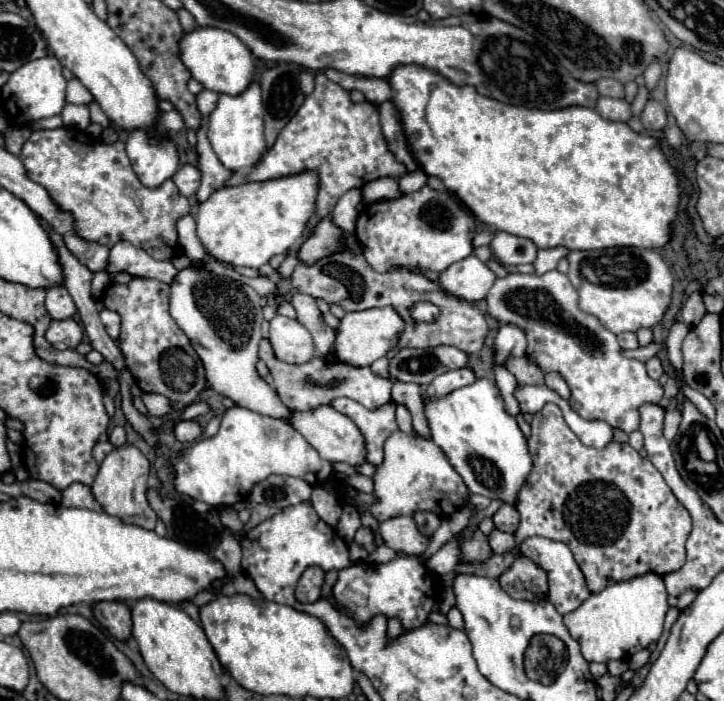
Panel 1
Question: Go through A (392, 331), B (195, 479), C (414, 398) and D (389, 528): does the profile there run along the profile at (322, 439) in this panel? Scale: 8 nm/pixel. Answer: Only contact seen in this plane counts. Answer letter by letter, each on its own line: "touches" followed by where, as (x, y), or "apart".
A: apart
B: touches (310, 444)
C: apart
D: apart

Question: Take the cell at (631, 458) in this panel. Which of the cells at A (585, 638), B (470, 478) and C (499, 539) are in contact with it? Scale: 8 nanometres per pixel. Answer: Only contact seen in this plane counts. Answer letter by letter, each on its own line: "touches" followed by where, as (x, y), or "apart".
A: touches (628, 579)
B: touches (528, 473)
C: touches (514, 540)

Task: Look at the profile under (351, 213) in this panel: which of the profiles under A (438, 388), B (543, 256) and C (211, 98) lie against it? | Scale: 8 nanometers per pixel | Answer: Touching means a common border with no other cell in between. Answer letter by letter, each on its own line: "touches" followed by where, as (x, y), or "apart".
A: apart
B: apart
C: apart

